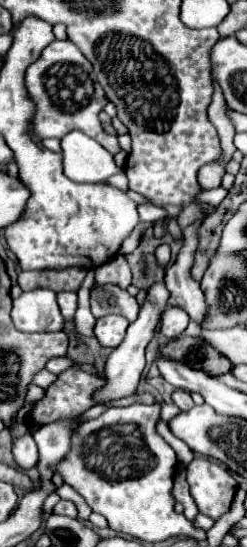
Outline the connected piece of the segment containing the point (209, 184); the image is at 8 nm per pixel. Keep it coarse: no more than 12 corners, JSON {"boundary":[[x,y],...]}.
{"boundary":[[204,165],[196,177],[202,189],[220,185],[224,165]]}

